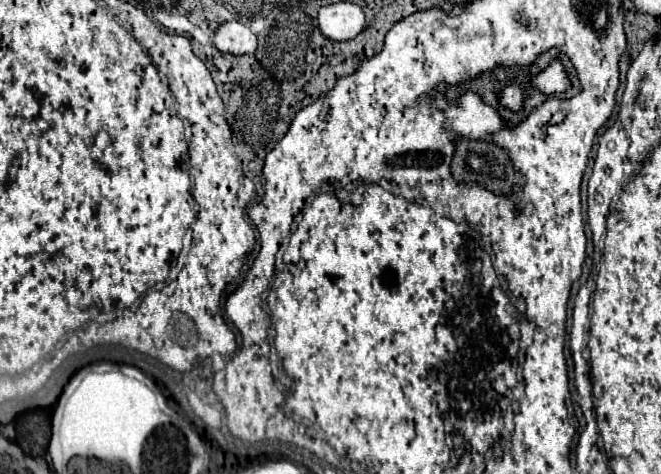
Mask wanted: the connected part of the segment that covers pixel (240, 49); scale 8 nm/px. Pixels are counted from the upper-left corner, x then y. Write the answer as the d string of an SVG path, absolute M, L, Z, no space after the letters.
M227 21L217 29L213 43L221 53L247 55L257 49L257 35L239 21Z

